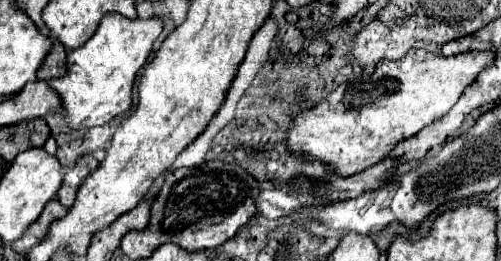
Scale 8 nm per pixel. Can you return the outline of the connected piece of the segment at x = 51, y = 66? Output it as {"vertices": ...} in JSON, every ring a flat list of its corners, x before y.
{"vertices":[[54,41,54,47,52,47,50,55,46,57,44,65,38,69,38,79,52,81,56,77,66,75,66,71,68,71,68,65,66,65,66,49,64,49,62,43]]}

